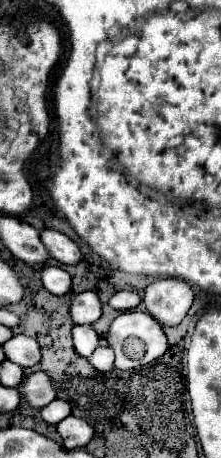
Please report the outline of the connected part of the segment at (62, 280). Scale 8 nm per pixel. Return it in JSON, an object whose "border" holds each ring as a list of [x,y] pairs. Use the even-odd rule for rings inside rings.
{"border":[[[45,267],[41,271],[41,281],[53,295],[67,295],[71,291],[71,275],[61,267]]]}

